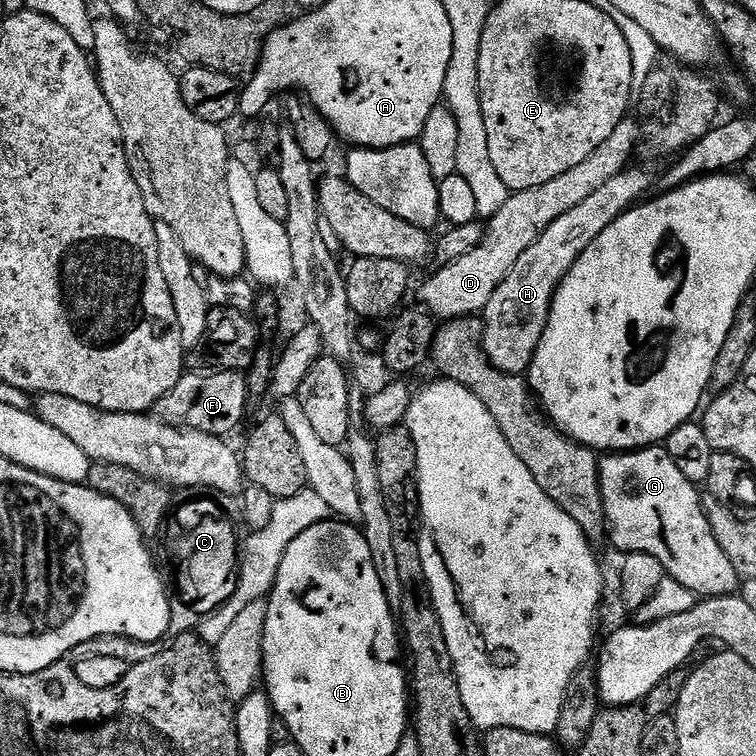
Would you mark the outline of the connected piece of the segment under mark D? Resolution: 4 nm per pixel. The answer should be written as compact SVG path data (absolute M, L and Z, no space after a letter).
M625 118L618 130L614 130L614 134L610 134L610 138L606 138L606 142L602 142L602 146L598 146L598 150L594 150L594 154L590 154L586 162L566 170L566 174L558 174L558 178L546 182L546 186L534 186L530 190L511 193L506 206L502 206L502 210L498 210L498 214L487 221L482 242L478 242L478 246L470 250L470 254L458 258L458 262L435 269L437 272L425 282L424 289L420 292L424 299L423 307L433 317L444 322L483 313L490 298L494 298L494 290L498 290L506 274L514 270L514 262L518 262L518 258L522 258L522 254L526 254L526 250L530 250L530 246L538 242L550 222L574 210L574 206L590 198L590 194L594 194L601 186L606 186L610 178L629 167L631 160L628 159L632 152L634 156L641 139L641 125L636 125L632 118Z

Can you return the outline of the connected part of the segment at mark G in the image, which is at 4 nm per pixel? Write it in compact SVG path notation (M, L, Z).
M653 446L651 448L638 448L635 452L618 452L608 454L600 461L600 489L602 490L602 502L604 503L604 518L606 521L606 536L614 547L620 551L620 554L629 552L641 552L642 554L650 554L650 558L658 558L658 562L662 562L665 573L669 577L676 579L686 586L686 590L695 592L697 597L707 598L709 596L731 596L741 587L742 577L740 573L734 570L734 566L730 562L730 558L726 558L722 546L718 546L718 538L714 538L714 530L710 530L710 522L704 513L704 502L702 492L697 485L689 482L683 474L678 470L678 465L674 463L674 458L670 458L667 447Z

